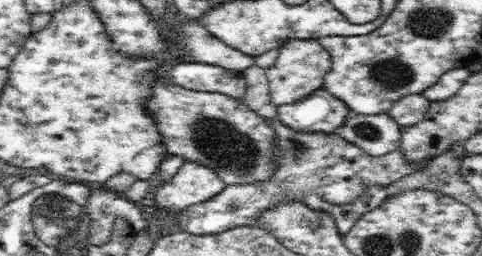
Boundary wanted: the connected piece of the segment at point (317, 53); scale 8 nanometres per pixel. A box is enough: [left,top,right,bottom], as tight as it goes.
[266,40,331,107]

